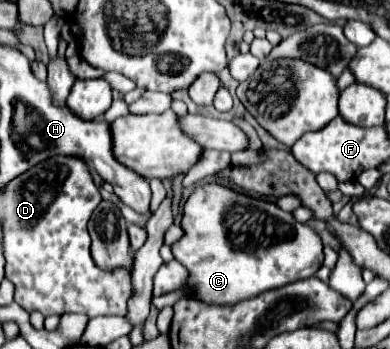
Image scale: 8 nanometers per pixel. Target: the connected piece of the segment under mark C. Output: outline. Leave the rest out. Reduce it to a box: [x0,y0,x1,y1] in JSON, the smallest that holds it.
[172,183,322,303]

